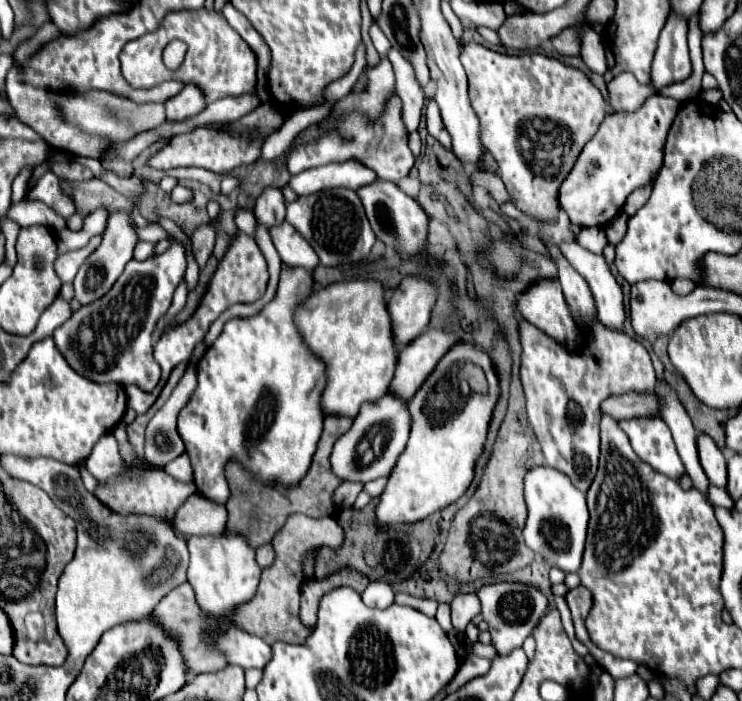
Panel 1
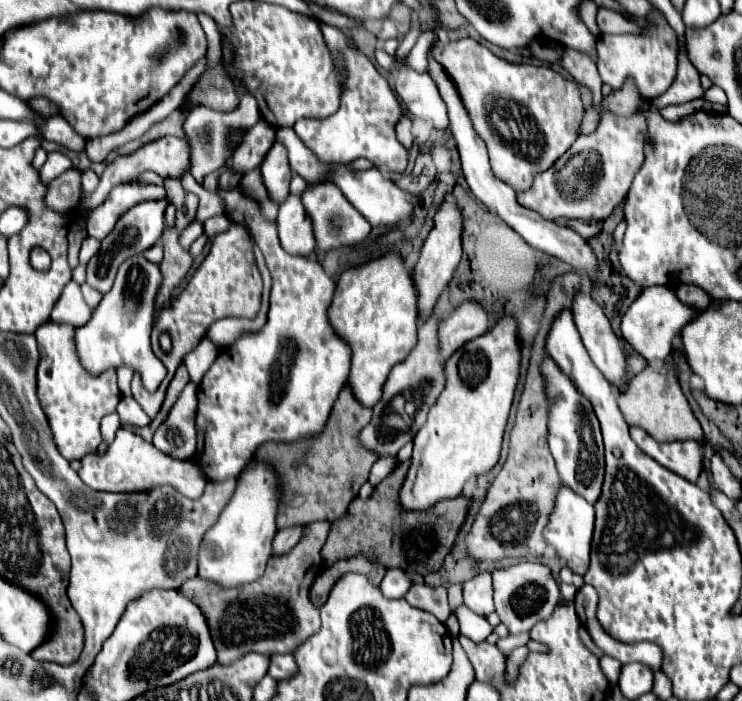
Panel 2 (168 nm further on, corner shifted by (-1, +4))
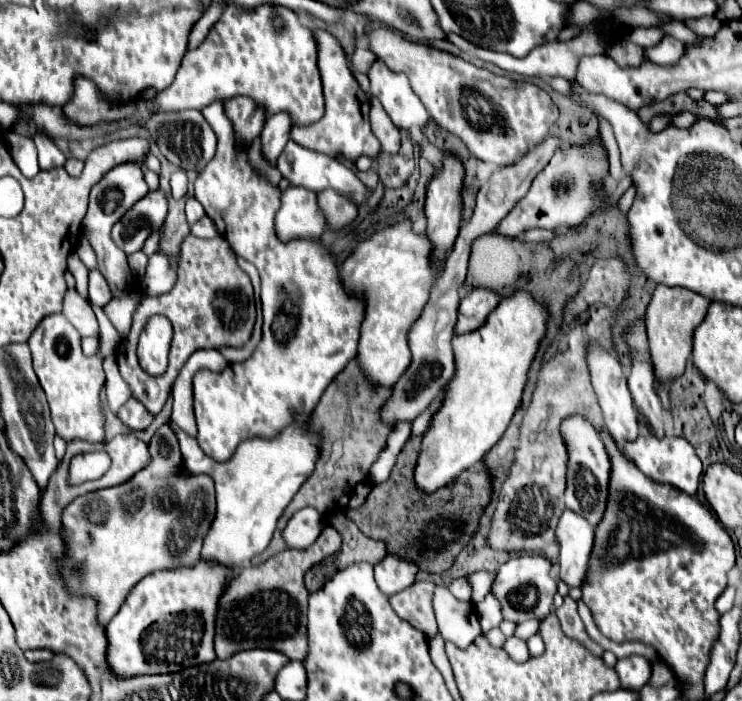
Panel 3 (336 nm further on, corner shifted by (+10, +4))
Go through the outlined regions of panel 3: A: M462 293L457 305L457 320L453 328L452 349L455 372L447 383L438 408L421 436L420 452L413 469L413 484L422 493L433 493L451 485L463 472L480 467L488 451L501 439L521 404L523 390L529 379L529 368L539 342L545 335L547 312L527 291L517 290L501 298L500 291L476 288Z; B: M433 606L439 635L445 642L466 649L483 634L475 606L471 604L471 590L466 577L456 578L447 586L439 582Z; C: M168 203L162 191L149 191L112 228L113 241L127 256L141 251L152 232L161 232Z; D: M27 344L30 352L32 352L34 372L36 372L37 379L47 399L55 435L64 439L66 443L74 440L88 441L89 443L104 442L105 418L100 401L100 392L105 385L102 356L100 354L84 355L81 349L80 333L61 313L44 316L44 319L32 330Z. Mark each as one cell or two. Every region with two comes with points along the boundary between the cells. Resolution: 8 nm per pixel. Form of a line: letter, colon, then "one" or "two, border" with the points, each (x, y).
A: two, border (501, 298), (478, 328), (455, 336)
B: two, border (447, 586), (446, 588), (458, 600), (470, 602)
C: one
D: one

